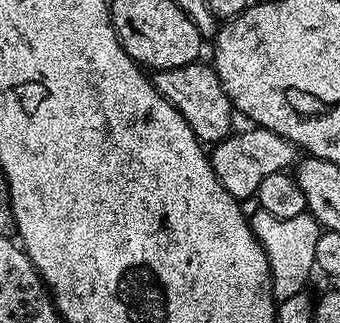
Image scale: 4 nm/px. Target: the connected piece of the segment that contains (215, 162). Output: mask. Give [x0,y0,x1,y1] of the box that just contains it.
[210,126,298,202]

